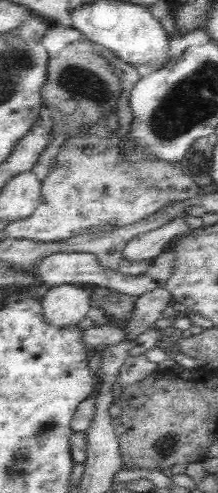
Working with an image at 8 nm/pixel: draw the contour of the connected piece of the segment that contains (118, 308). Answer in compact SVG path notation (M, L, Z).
M93 286L88 289L88 293L90 293L90 308L102 309L109 324L123 326L132 320L135 311L135 297L100 286Z

